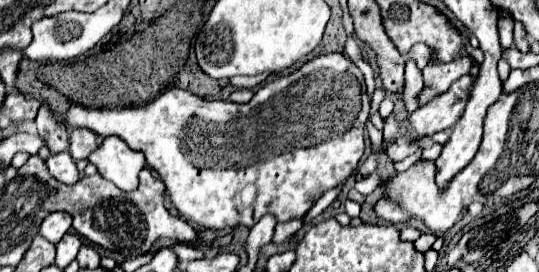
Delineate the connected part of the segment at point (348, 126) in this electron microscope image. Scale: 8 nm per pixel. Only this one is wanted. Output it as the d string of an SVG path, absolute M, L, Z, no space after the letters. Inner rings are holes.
M326 53L306 61L294 73L266 83L246 105L206 101L186 89L172 87L146 105L122 109L86 109L82 105L72 105L64 115L56 115L56 119L64 123L66 129L84 127L100 137L116 135L124 139L132 149L146 155L148 167L160 175L166 185L166 195L172 199L180 215L194 221L202 229L224 229L236 225L252 227L266 213L274 213L278 221L306 215L310 207L322 197L322 193L342 185L356 169L364 153L364 127L368 115L370 101L364 93L364 79L360 69L340 53ZM350 79L356 79L360 93L352 91ZM190 117L198 117L208 123L224 121L224 169L196 169L196 165L186 161L184 141Z

